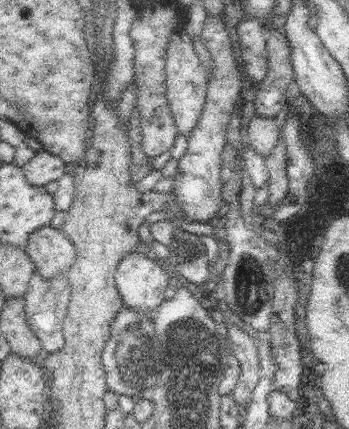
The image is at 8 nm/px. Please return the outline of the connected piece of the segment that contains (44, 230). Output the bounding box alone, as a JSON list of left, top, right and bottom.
[25,225,77,281]

